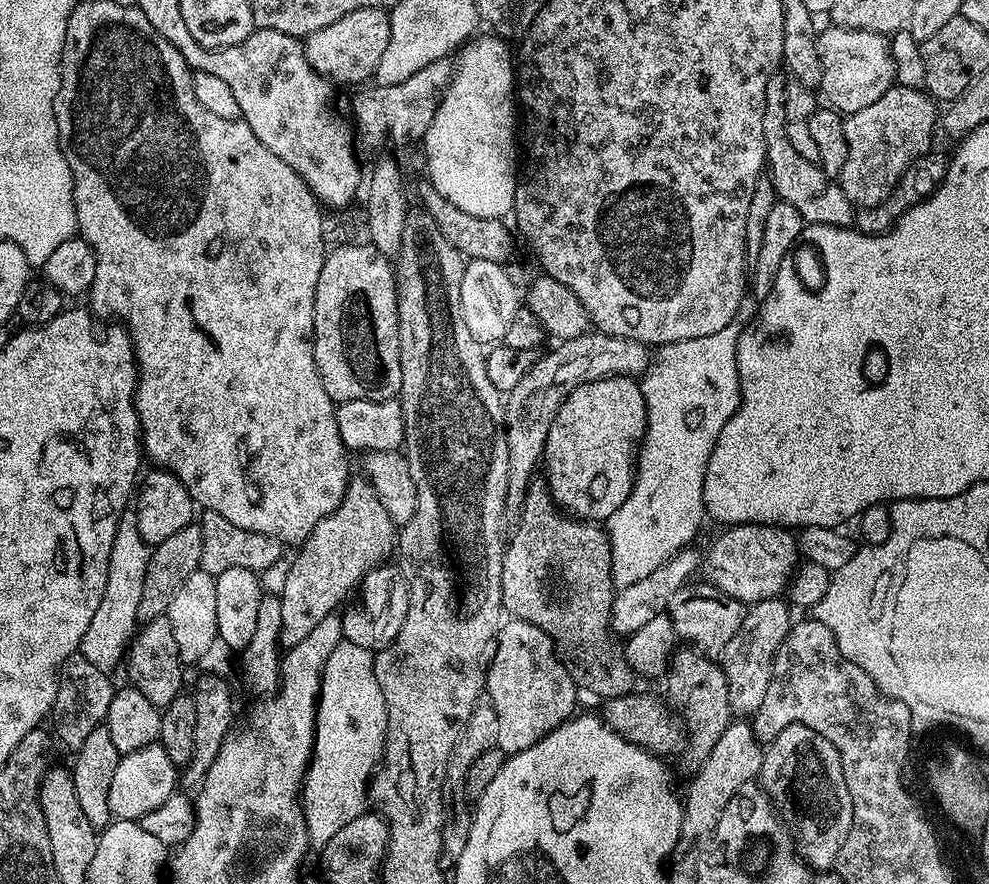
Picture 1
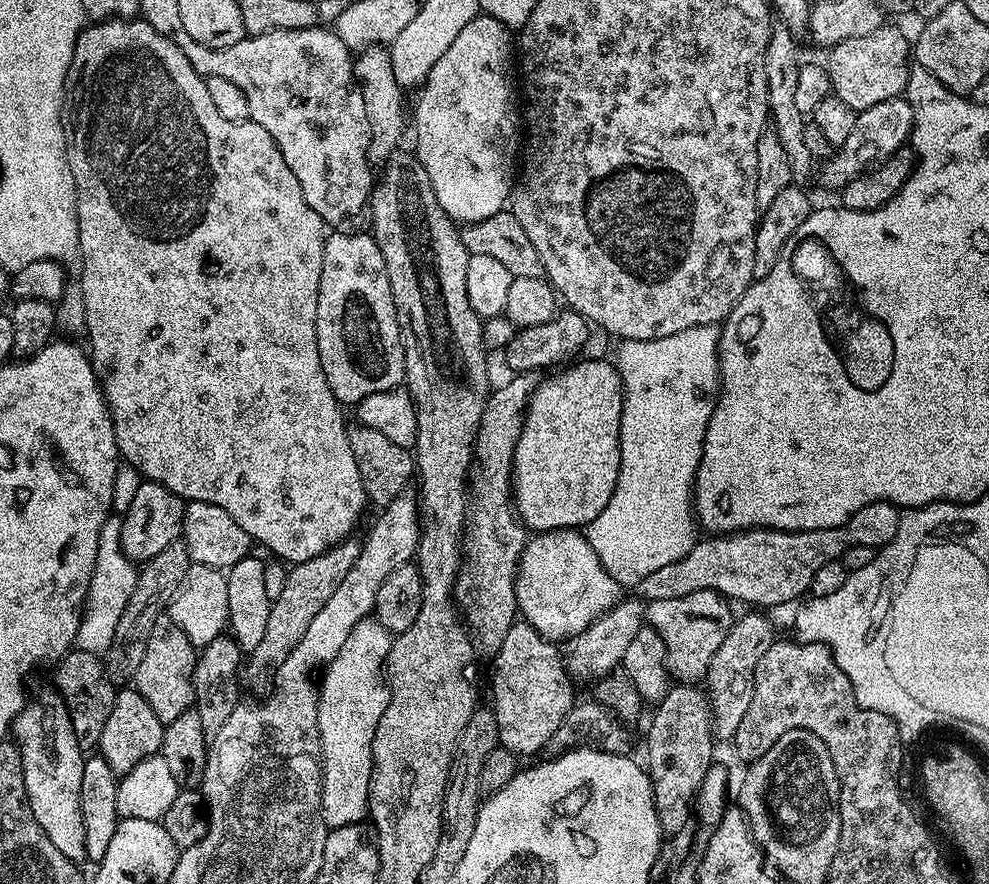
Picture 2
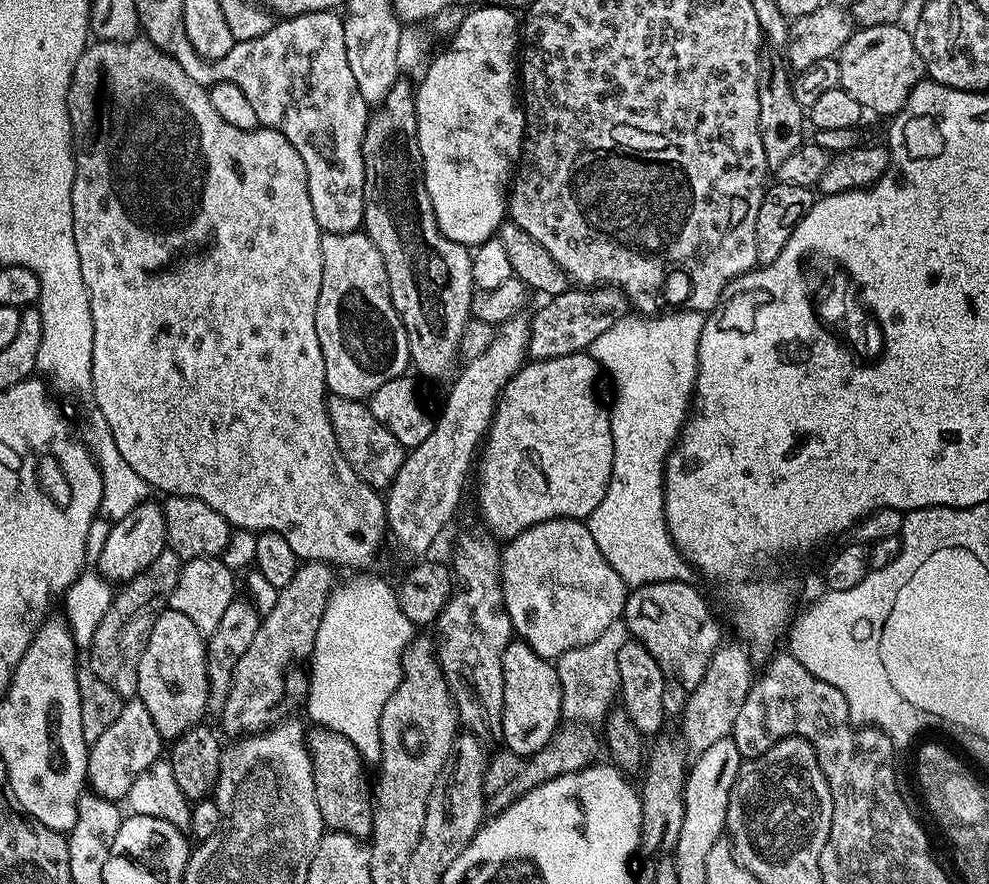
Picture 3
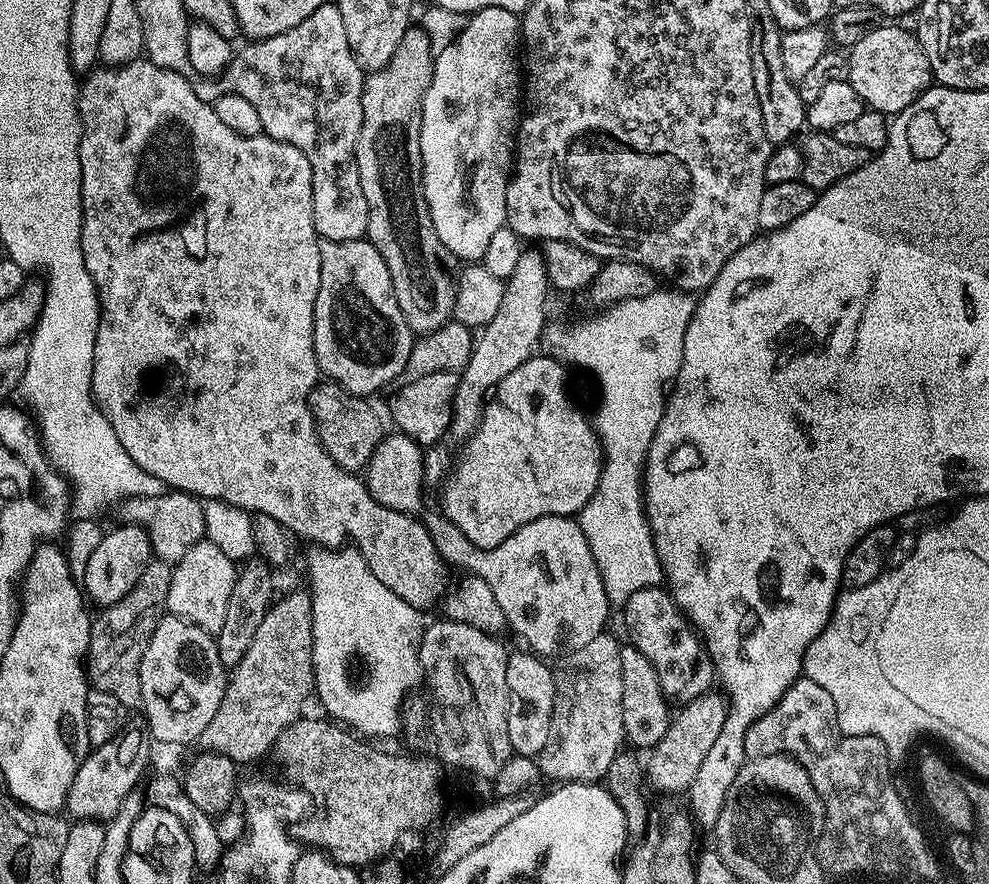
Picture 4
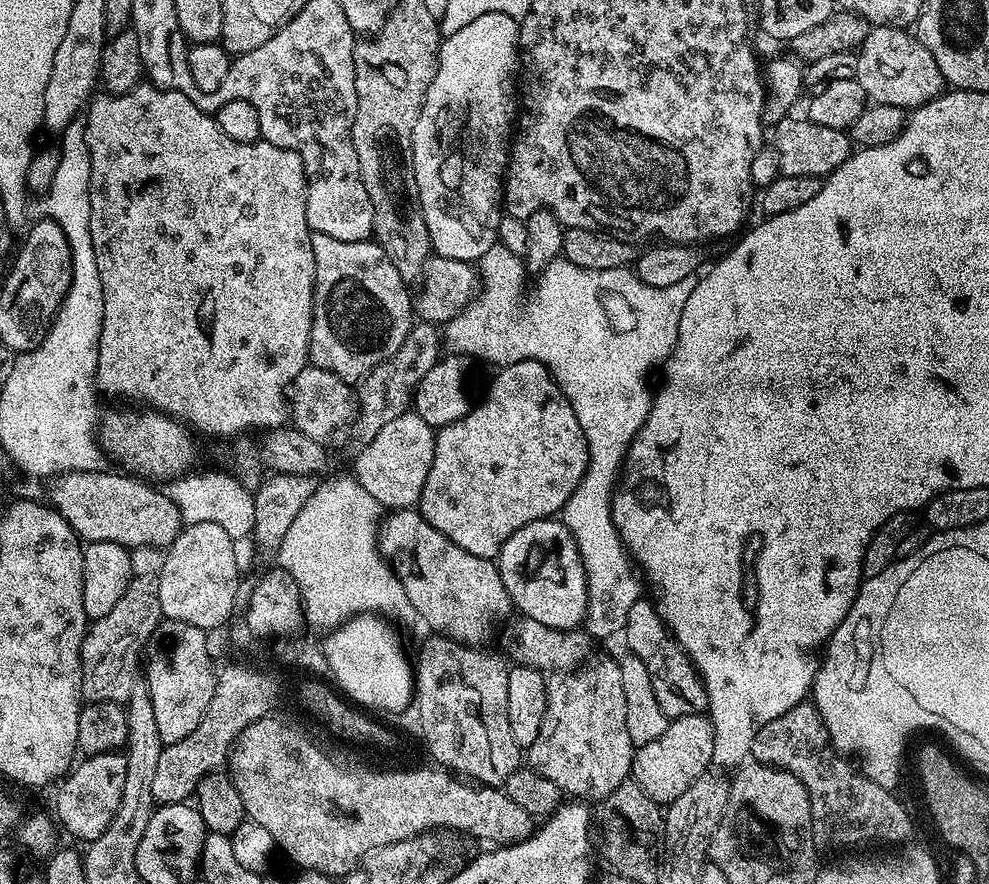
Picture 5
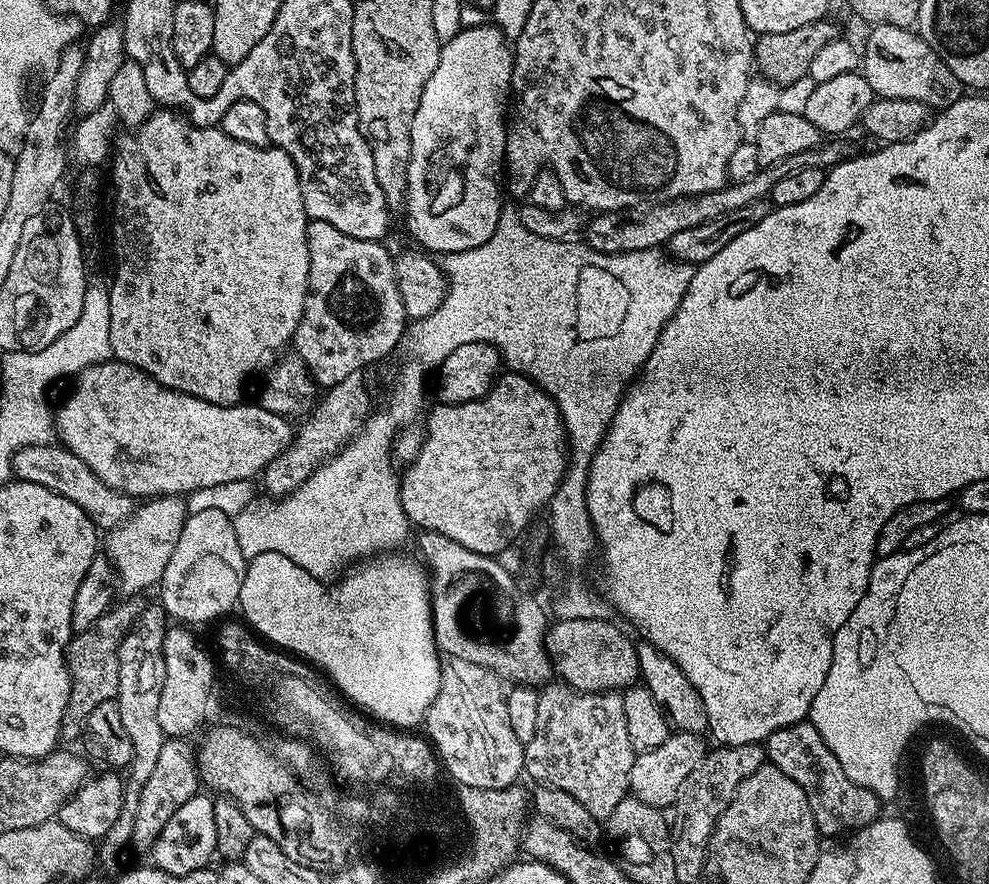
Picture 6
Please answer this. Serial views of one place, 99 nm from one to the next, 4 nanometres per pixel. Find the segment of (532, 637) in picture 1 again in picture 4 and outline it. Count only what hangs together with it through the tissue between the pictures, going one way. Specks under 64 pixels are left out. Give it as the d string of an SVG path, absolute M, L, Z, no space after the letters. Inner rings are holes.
M513 651L506 662L506 686L508 687L508 721L506 730L510 730L510 746L517 756L539 757L546 738L550 738L550 718L554 718L554 694L556 678L553 669L547 668L545 661L531 651Z

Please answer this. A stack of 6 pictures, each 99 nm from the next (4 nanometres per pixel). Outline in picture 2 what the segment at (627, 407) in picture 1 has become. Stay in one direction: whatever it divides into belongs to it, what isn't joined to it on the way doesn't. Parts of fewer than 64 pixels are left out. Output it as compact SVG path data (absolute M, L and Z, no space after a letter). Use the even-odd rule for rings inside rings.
M580 360L557 371L549 380L541 379L524 414L524 425L512 455L512 491L517 517L525 529L533 533L554 531L557 528L583 529L598 514L614 486L620 469L620 419L624 405L624 387L615 363L608 360Z

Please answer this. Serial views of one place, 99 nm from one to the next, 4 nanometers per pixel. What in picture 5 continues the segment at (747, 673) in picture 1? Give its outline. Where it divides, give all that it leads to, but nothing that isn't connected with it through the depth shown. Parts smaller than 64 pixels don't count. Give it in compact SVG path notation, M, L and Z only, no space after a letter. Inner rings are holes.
M707 715L669 720L665 732L654 738L654 742L646 742L646 746L633 751L630 778L642 786L646 798L667 806L686 790L686 786L709 771L713 754L714 726Z

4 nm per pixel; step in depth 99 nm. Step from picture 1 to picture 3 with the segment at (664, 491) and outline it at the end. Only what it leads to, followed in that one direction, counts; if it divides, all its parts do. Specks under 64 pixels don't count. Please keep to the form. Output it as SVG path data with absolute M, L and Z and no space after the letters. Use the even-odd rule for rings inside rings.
M689 308L668 310L663 314L629 314L621 320L615 320L606 334L598 334L590 349L607 379L608 376L612 379L616 387L616 401L610 404L614 438L614 466L610 474L610 486L606 486L602 502L594 506L586 523L605 561L632 588L667 580L691 581L694 576L692 565L681 556L668 533L664 513L664 466L680 433L684 431L694 404L698 342L702 338L705 319L705 313L694 312Z

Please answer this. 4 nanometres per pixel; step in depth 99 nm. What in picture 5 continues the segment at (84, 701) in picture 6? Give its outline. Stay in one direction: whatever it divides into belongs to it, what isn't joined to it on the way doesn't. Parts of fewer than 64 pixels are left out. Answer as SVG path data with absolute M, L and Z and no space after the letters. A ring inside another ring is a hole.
M148 572L133 575L126 594L118 598L114 610L110 610L106 618L91 621L84 633L80 647L80 691L85 701L109 700L127 705L134 685L132 667L136 664L136 655L139 652L141 655L161 619L158 575Z

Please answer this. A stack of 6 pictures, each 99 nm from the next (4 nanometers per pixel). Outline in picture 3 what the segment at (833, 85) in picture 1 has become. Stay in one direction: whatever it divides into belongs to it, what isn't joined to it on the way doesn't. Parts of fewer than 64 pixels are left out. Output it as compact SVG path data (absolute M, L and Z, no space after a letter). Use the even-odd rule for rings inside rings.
M899 23L870 26L853 31L840 48L840 87L860 104L861 109L891 118L903 112L906 98L925 79L924 63L912 41L912 32Z

